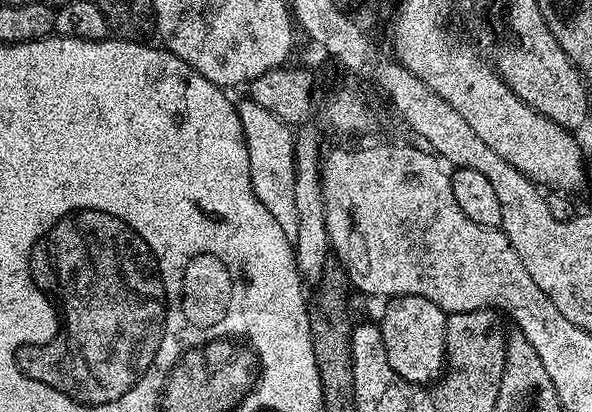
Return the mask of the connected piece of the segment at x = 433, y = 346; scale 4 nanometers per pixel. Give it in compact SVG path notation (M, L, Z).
M398 295L387 300L388 308L378 319L382 341L386 345L386 357L394 365L394 373L407 383L431 384L440 378L446 367L444 358L444 321L446 313L434 301L417 295Z

